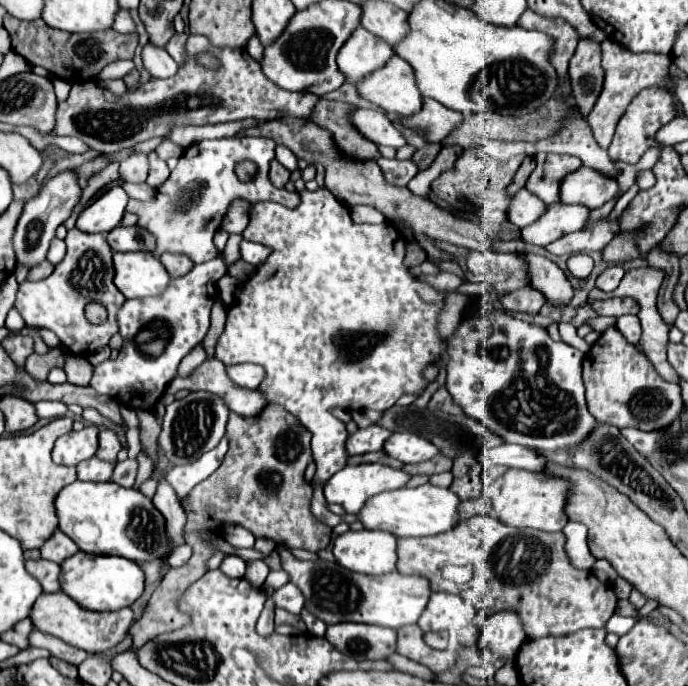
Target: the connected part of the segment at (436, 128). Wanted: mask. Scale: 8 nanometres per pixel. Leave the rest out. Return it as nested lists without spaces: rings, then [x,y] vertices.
[[[426,98],[426,108],[418,112],[418,116],[406,118],[404,124],[408,128],[422,128],[428,132],[428,142],[442,142],[454,128],[458,128],[464,122],[464,114],[450,110],[442,106],[434,98]]]

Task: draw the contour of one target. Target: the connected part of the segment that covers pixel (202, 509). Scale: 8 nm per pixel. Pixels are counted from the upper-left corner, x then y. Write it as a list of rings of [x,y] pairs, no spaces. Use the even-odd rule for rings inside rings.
[[[268,404],[256,418],[244,418],[230,412],[226,430],[230,448],[222,466],[212,476],[196,484],[186,500],[182,500],[188,518],[184,526],[184,540],[192,546],[194,554],[186,566],[168,570],[162,578],[162,584],[154,590],[146,612],[132,626],[132,632],[142,632],[140,644],[134,634],[134,646],[142,646],[146,640],[158,636],[160,632],[188,624],[188,618],[174,608],[176,600],[190,584],[206,574],[208,558],[216,554],[214,546],[202,540],[202,532],[218,536],[224,526],[238,524],[248,528],[256,539],[270,538],[276,544],[288,546],[290,550],[304,548],[310,552],[320,552],[330,542],[332,528],[312,516],[312,486],[304,480],[304,470],[312,462],[310,432],[302,428],[302,424],[298,424],[298,420],[294,420],[294,416],[290,416],[284,408],[274,404]]]

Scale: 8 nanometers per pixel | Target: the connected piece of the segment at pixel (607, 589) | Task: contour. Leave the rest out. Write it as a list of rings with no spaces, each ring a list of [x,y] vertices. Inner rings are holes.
[[[472,516],[470,520],[462,520],[458,528],[450,532],[430,536],[430,538],[398,538],[398,572],[400,574],[416,574],[430,580],[434,592],[450,592],[460,594],[462,598],[470,598],[476,610],[488,610],[488,614],[496,614],[502,610],[512,610],[520,616],[524,632],[528,638],[542,636],[566,636],[584,628],[604,628],[606,620],[614,614],[618,598],[612,586],[600,582],[590,570],[578,570],[570,564],[570,558],[564,550],[566,536],[562,532],[544,532],[534,528],[510,528],[492,516]],[[448,564],[464,566],[474,564],[476,576],[466,584],[454,584],[442,576],[442,568]]]

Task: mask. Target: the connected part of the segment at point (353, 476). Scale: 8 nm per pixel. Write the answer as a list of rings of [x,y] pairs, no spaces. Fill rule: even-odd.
[[[356,464],[356,466],[344,466],[342,470],[338,470],[324,486],[324,496],[328,504],[340,504],[344,506],[344,510],[348,514],[358,514],[364,504],[380,494],[380,492],[388,492],[388,490],[398,490],[404,488],[410,480],[410,474],[402,472],[402,470],[394,470],[390,466],[384,464]]]

